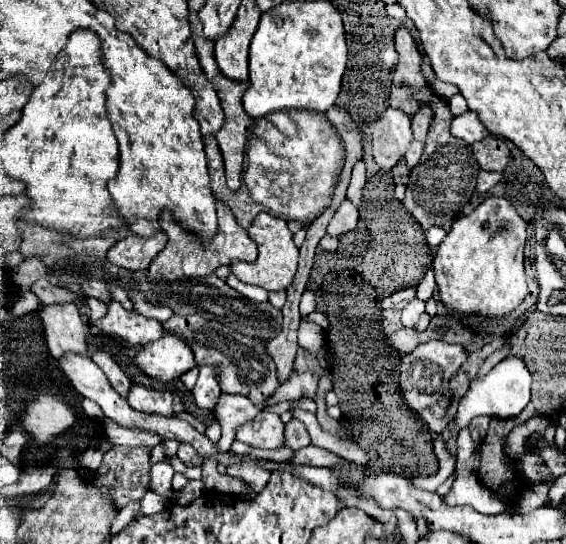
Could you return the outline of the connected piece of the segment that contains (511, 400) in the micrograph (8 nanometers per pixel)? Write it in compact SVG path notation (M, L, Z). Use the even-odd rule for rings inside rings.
M509 355L501 363L497 363L487 375L475 377L471 381L469 391L459 401L455 427L459 431L459 429L467 427L473 417L479 417L479 415L487 415L487 417L495 415L502 419L513 419L527 407L529 401L531 401L531 373L525 367L523 359Z

